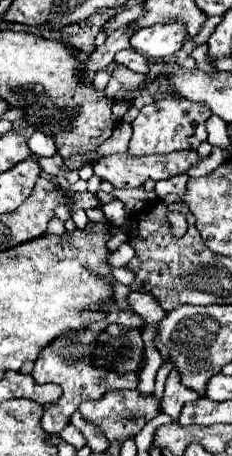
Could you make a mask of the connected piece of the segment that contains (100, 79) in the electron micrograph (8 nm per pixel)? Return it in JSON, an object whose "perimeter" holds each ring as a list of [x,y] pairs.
{"perimeter":[[[111,63],[108,66],[100,69],[93,80],[93,85],[97,90],[104,90],[109,79],[106,79],[106,75],[110,76],[112,71],[114,70],[115,64]]]}

